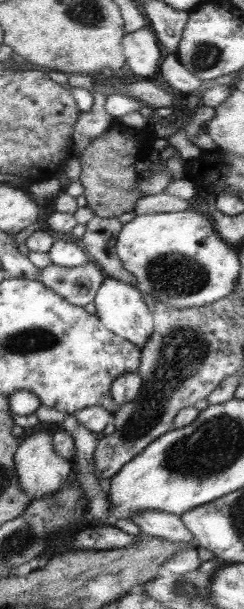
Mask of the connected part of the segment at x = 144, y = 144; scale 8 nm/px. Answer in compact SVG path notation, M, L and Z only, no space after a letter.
M111 124L100 136L92 138L77 156L82 169L78 182L83 186L85 206L98 218L117 218L124 212L130 212L136 201L143 196L138 186L140 175L134 171L134 165L138 160L151 159L155 154L152 150L155 139L148 132L149 130L126 128L122 124Z

